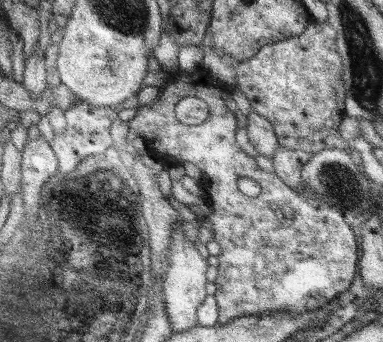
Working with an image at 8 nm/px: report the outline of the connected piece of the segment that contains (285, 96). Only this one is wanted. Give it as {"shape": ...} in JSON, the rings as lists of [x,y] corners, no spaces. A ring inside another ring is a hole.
{"shape":[[[311,21],[303,32],[295,36],[262,46],[249,59],[234,63],[235,89],[245,95],[252,112],[271,124],[279,148],[301,150],[307,154],[324,149],[347,151],[350,143],[339,135],[339,122],[345,117],[345,87],[342,80],[342,62],[335,44],[336,32],[326,22]]]}

